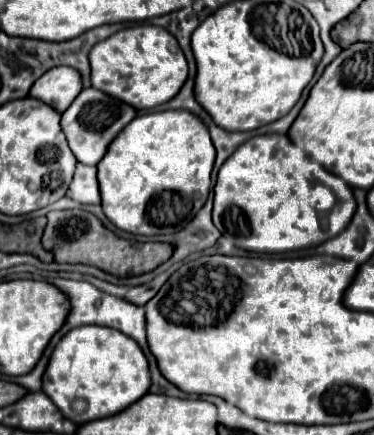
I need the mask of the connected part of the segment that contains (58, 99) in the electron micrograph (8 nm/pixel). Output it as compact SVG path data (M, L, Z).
M57 66L55 70L47 70L47 74L43 74L43 78L39 78L31 86L29 96L45 102L47 106L59 112L65 112L79 92L81 92L79 74L75 74L75 70L71 70L69 66L61 68Z

